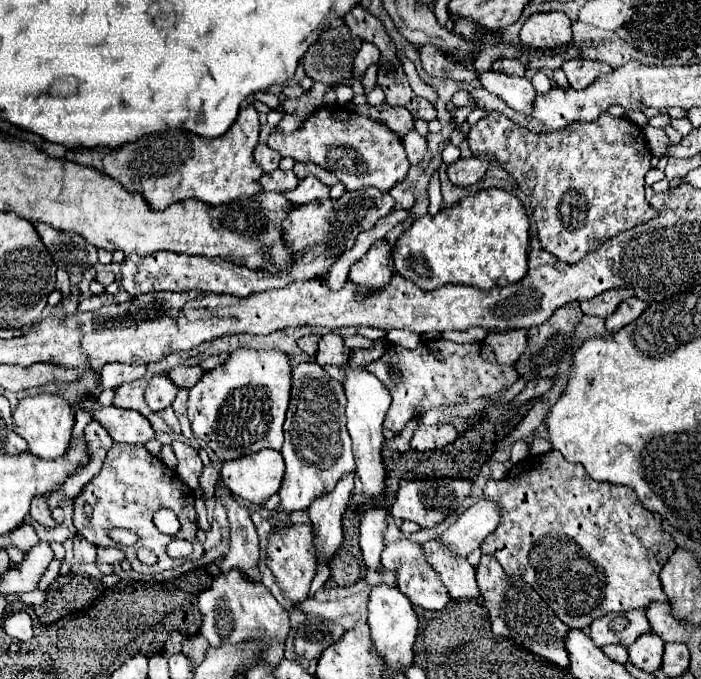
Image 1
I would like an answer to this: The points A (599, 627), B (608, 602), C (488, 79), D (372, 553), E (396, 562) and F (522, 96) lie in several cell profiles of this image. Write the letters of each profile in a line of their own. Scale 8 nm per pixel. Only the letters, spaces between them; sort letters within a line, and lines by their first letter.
A
B
C F
D
E

